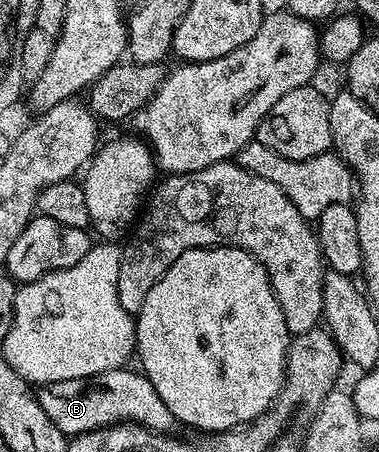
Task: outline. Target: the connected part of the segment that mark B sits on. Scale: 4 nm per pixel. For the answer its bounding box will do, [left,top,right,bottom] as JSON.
[37,368,176,436]

